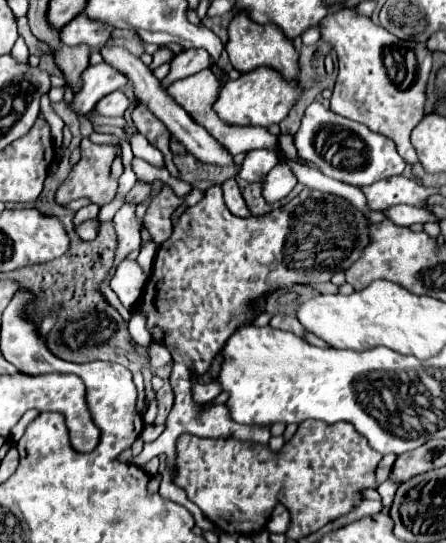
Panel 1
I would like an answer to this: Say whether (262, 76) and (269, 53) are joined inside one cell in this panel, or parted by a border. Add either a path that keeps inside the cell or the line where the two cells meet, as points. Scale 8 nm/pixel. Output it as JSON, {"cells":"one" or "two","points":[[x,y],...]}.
{"cells":"two","points":[[241,74],[250,73],[257,69],[257,67],[267,66],[276,69],[285,79],[295,80],[298,78]]}

